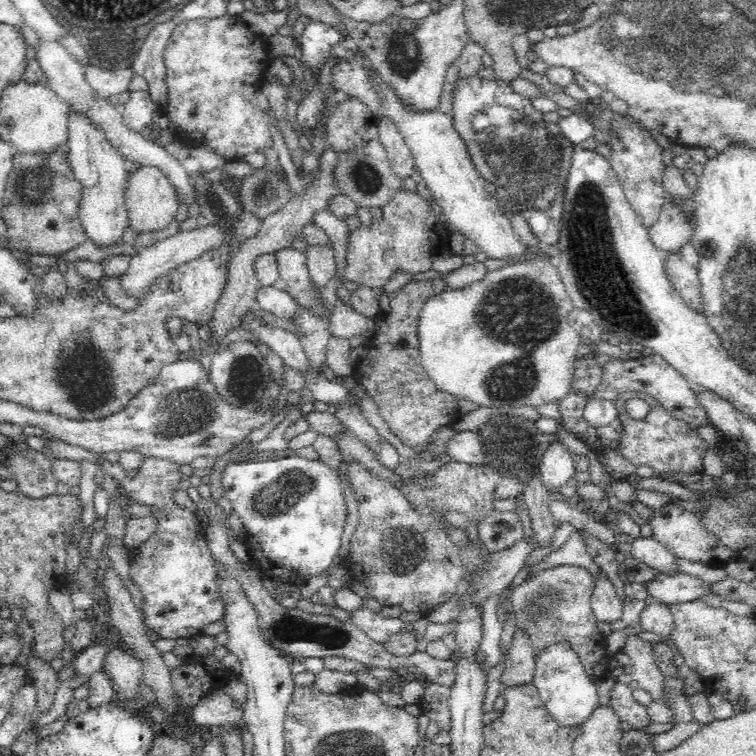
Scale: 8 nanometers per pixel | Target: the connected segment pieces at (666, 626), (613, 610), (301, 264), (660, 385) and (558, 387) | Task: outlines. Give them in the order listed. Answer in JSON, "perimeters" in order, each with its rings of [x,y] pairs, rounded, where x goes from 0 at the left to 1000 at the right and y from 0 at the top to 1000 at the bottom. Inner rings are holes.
{"perimeters":[[[[876,796],[856,799],[848,810],[847,820],[851,835],[885,849],[893,831],[892,816],[885,799]]],[[[800,759],[790,765],[788,780],[786,780],[786,788],[782,795],[784,811],[796,825],[820,823],[823,799],[813,787],[810,771],[806,770]]],[[[381,328],[370,331],[365,340],[370,348],[370,368],[378,374],[380,386],[389,392],[399,411],[437,433],[438,414],[433,393],[429,392],[430,378],[413,372],[403,335]]],[[[873,468],[852,474],[807,474],[799,481],[798,505],[791,511],[787,526],[815,533],[829,520],[854,521],[860,529],[872,532],[888,553],[905,558],[914,569],[940,563],[937,542],[929,536],[923,520]]],[[[735,340],[697,341],[680,351],[651,357],[643,362],[643,368],[636,373],[630,373],[627,377],[611,380],[606,384],[595,382],[591,386],[579,389],[561,405],[554,433],[557,483],[563,489],[566,499],[582,516],[606,528],[622,529],[624,534],[638,540],[675,545],[685,542],[685,540],[698,540],[698,537],[701,540],[714,540],[714,537],[722,537],[722,534],[738,536],[738,532],[749,529],[749,525],[754,521],[762,493],[762,481],[766,476],[763,463],[770,454],[769,446],[761,438],[757,438],[754,433],[753,417],[759,407],[747,384]]]]}

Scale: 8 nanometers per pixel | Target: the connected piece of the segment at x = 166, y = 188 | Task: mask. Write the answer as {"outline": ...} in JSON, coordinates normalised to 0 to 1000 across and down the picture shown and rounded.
{"outline":[[[187,220],[185,225],[175,233],[172,246],[167,249],[167,275],[171,278],[168,290],[183,303],[183,307],[217,303],[233,288],[235,254],[230,239],[213,220]]]}

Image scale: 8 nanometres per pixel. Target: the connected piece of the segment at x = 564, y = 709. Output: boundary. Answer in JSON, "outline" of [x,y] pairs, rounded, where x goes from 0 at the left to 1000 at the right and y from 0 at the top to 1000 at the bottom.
{"outline":[[[733,854],[709,873],[706,907],[712,911],[726,943],[750,964],[769,966],[794,935],[791,910],[778,897],[766,870],[747,857]]]}

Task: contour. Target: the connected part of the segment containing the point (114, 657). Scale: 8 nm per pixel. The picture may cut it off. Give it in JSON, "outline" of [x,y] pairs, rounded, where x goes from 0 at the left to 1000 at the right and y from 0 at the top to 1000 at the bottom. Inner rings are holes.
{"outline":[[[157,852],[138,876],[138,882],[151,896],[151,910],[159,929],[173,927],[185,917],[183,902],[189,894],[189,878],[177,868],[161,862]]]}

